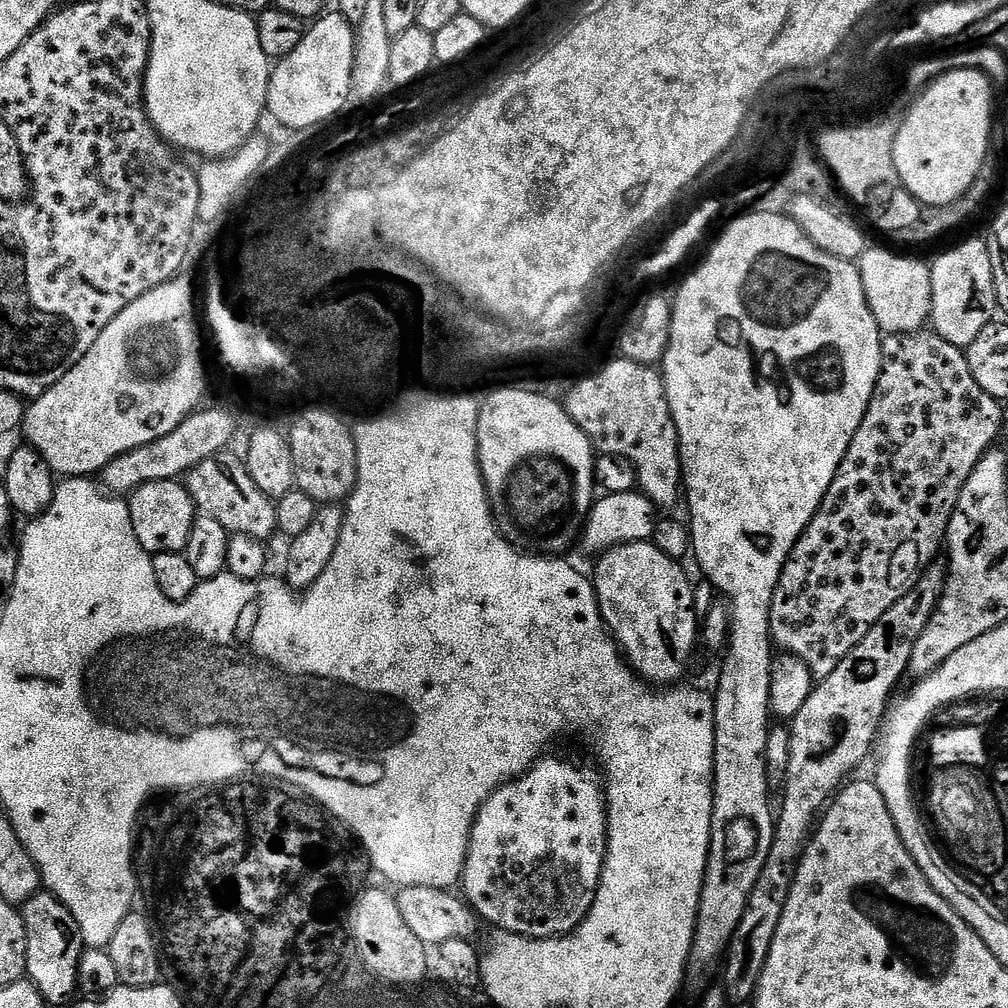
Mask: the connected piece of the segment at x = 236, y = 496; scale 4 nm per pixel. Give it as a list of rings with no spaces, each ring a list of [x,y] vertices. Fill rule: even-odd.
[[[213,458],[196,464],[186,474],[186,487],[192,503],[203,515],[222,522],[230,533],[248,536],[251,540],[268,542],[272,535],[277,535],[276,504],[250,478],[247,467],[236,460]]]

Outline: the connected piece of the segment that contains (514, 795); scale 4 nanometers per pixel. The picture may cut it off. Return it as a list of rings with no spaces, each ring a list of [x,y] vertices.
[[[537,759],[532,767],[519,778],[501,783],[500,787],[485,799],[483,807],[476,815],[476,821],[472,824],[472,835],[468,837],[468,853],[464,859],[462,877],[463,899],[467,907],[471,908],[481,921],[489,920],[494,927],[501,928],[499,930],[501,933],[526,936],[531,940],[551,940],[558,936],[566,936],[569,932],[575,932],[580,927],[580,923],[587,918],[589,910],[596,901],[596,891],[600,888],[600,881],[605,875],[604,855],[608,852],[608,844],[610,848],[610,808],[606,803],[606,796],[601,785],[600,788],[596,784],[584,786],[588,780],[582,773],[576,772],[574,765],[567,764],[564,760],[544,759]]]

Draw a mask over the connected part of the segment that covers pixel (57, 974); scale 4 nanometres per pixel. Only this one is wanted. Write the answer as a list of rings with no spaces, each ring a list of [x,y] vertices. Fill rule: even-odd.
[[[48,890],[29,896],[22,905],[22,915],[26,930],[26,974],[34,974],[32,984],[40,992],[46,990],[46,994],[52,994],[54,1006],[58,1006],[60,994],[71,997],[78,988],[76,971],[82,951],[80,931],[67,905]]]

